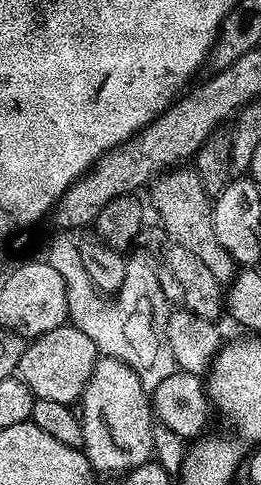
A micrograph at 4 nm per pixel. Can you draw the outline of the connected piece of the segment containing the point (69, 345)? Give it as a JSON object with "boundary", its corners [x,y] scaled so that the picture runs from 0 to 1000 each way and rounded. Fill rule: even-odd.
{"boundary":[[[249,668],[103,707],[61,771],[123,802],[138,821],[276,833],[287,831],[287,821],[295,827],[318,814],[372,744],[375,724],[360,701],[345,701],[291,672]]]}

